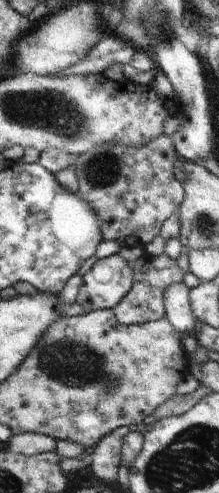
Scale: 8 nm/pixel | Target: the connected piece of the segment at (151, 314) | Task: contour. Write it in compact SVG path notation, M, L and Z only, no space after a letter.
M145 252L138 260L132 262L132 288L126 292L126 296L113 309L119 324L142 325L165 317L164 292L170 284L178 284L183 280L183 272L178 268L176 261L166 254L149 256Z

